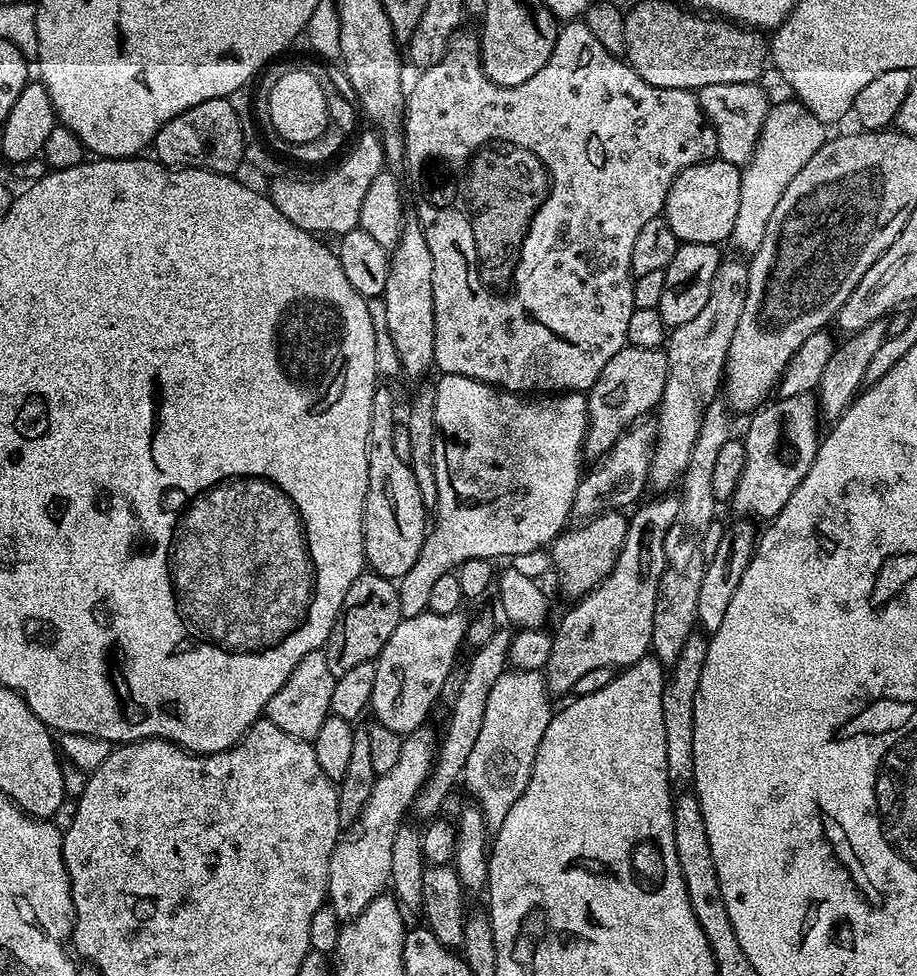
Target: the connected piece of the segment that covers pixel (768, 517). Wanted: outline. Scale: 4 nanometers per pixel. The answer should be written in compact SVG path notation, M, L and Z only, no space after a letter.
M813 393L798 394L797 396L780 396L751 413L748 429L742 433L744 449L746 450L746 466L742 466L742 478L738 478L738 486L734 490L730 507L744 518L755 518L770 522L790 502L790 494L806 478L810 466L814 462L816 452L820 448L822 439L822 417L818 407L818 400Z

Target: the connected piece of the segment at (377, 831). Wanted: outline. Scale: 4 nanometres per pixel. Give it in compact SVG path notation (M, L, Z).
M432 726L407 733L402 739L398 766L376 777L370 799L359 820L355 821L356 833L352 840L344 838L336 844L327 867L327 899L342 920L355 919L389 885L394 838L405 823L404 815L415 805L416 796L426 782L437 755L438 732Z

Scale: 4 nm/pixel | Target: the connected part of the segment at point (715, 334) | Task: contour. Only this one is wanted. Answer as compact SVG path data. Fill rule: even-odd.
M721 259L718 274L714 274L714 286L710 286L710 299L702 311L690 318L690 322L682 322L682 326L671 329L666 341L668 354L668 377L664 393L658 405L660 417L654 420L656 425L656 443L652 446L652 464L648 467L649 485L656 490L672 490L681 483L686 466L690 462L690 454L694 450L694 442L698 438L698 430L702 426L702 418L706 414L706 406L717 399L724 379L724 367L728 361L730 342L734 338L734 330L738 330L738 318L742 318L742 306L746 306L746 290L748 289L748 265L743 259Z

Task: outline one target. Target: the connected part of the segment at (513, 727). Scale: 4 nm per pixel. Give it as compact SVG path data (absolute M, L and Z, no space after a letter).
M506 670L490 690L486 719L474 742L474 750L470 750L470 758L466 758L462 777L463 787L472 791L475 807L484 815L489 829L498 829L506 822L510 806L514 806L528 788L538 746L554 715L554 707L548 699L548 681L540 672Z

